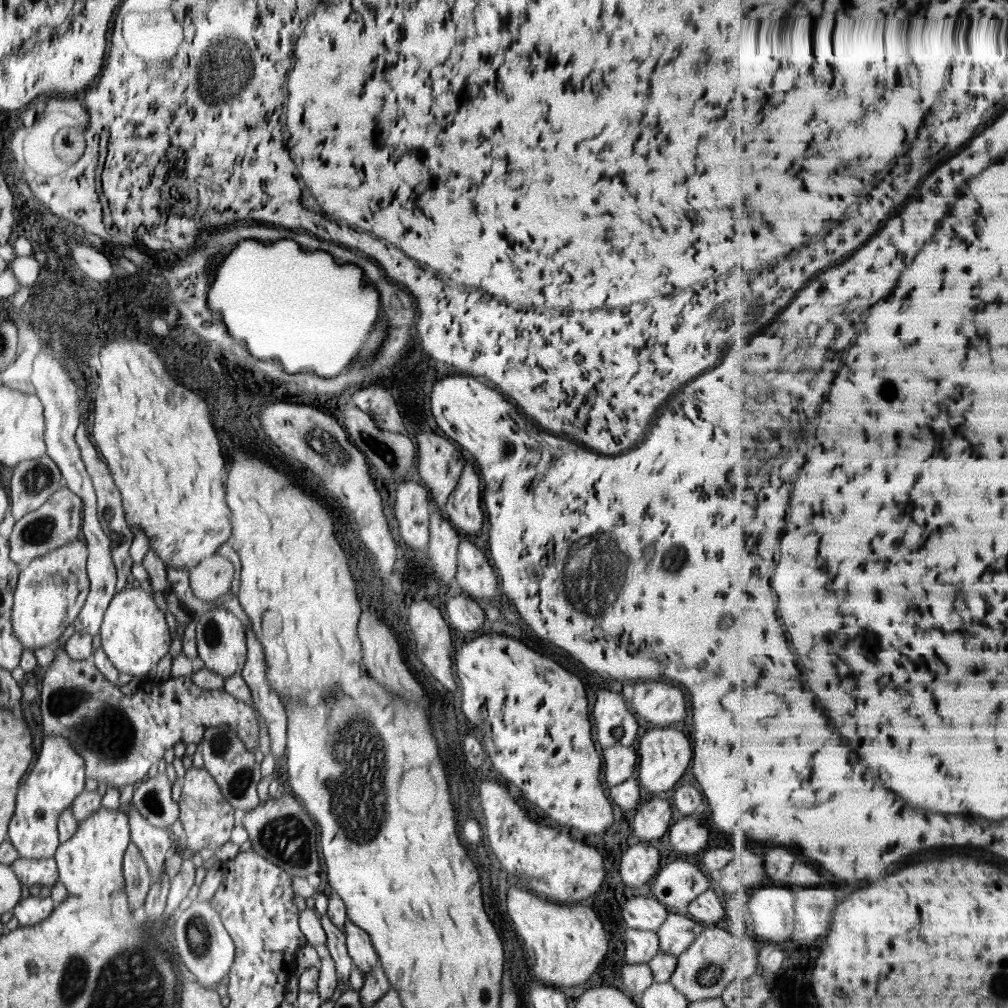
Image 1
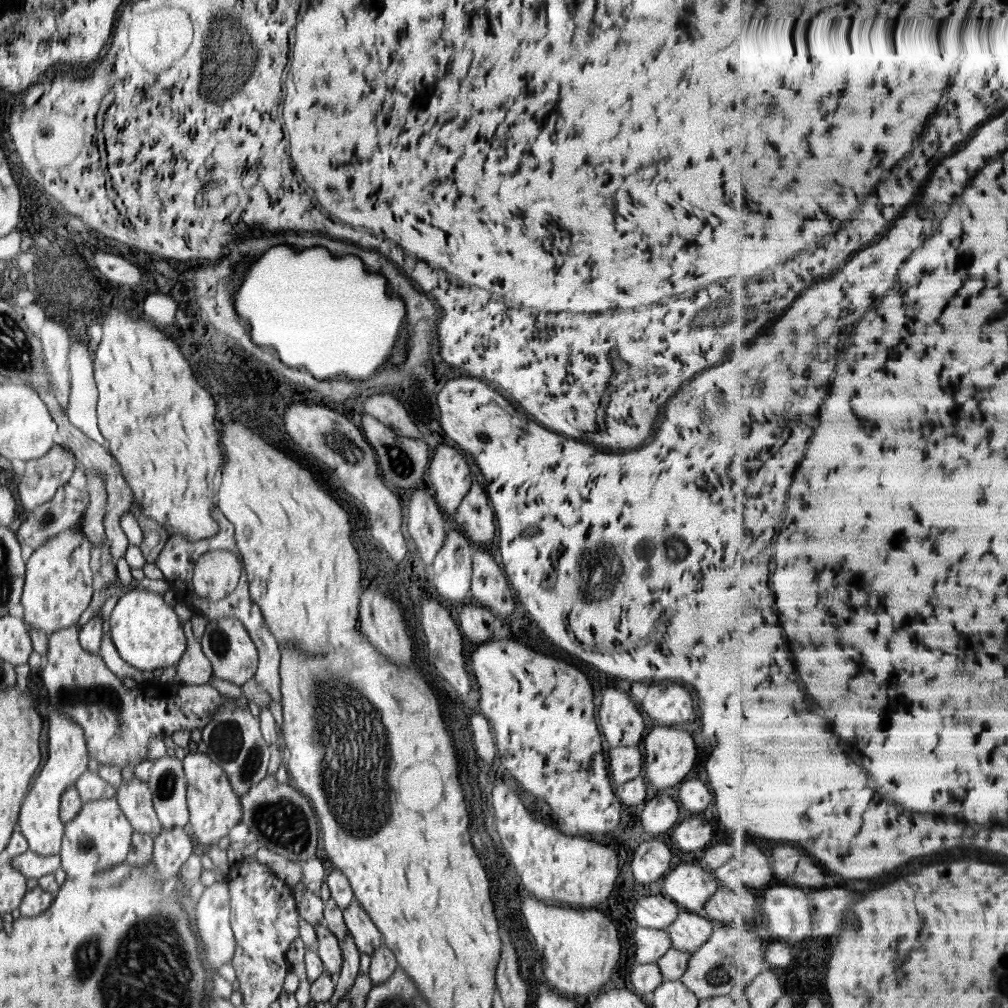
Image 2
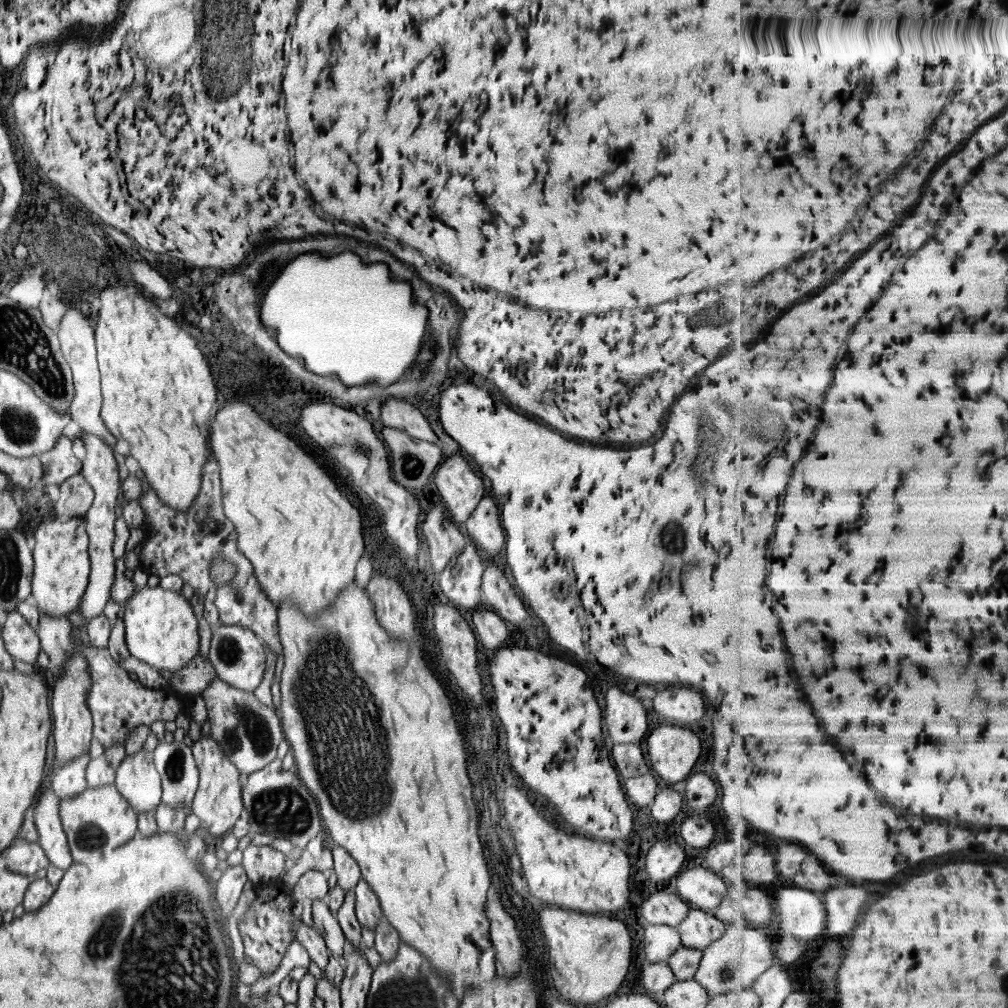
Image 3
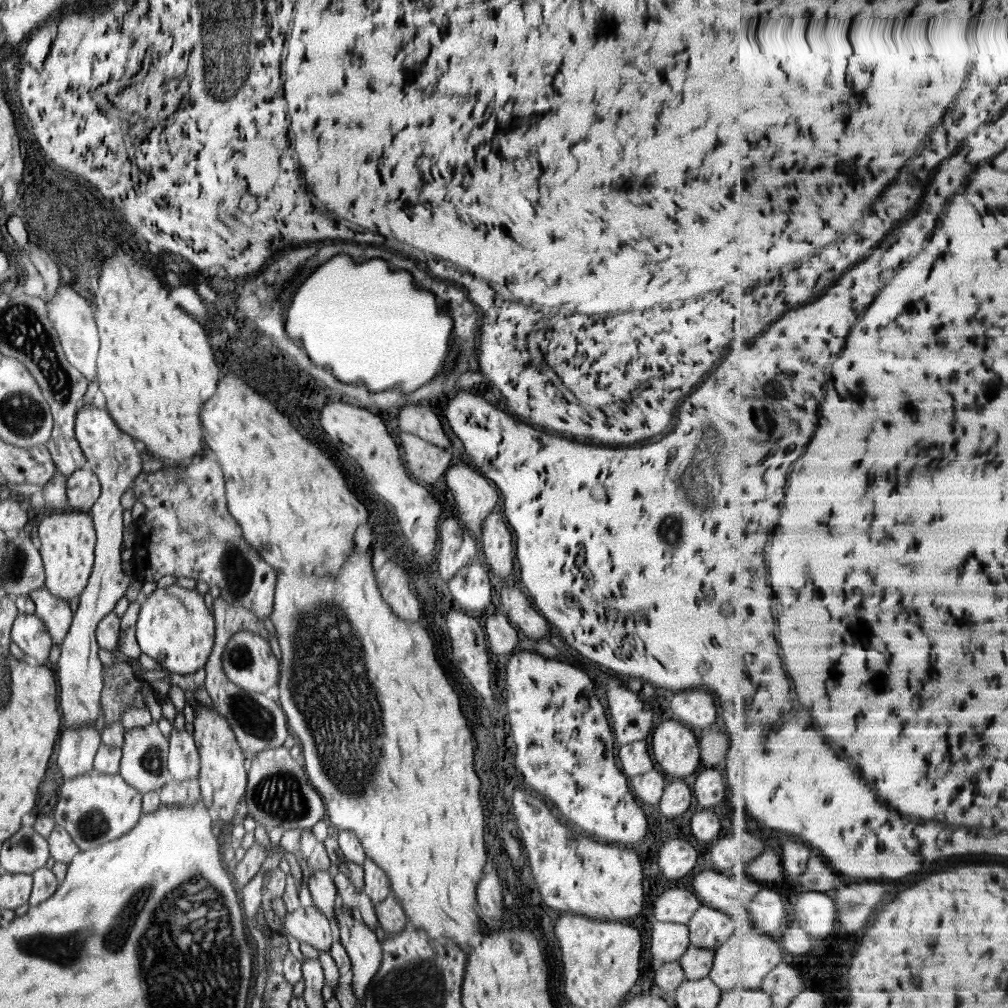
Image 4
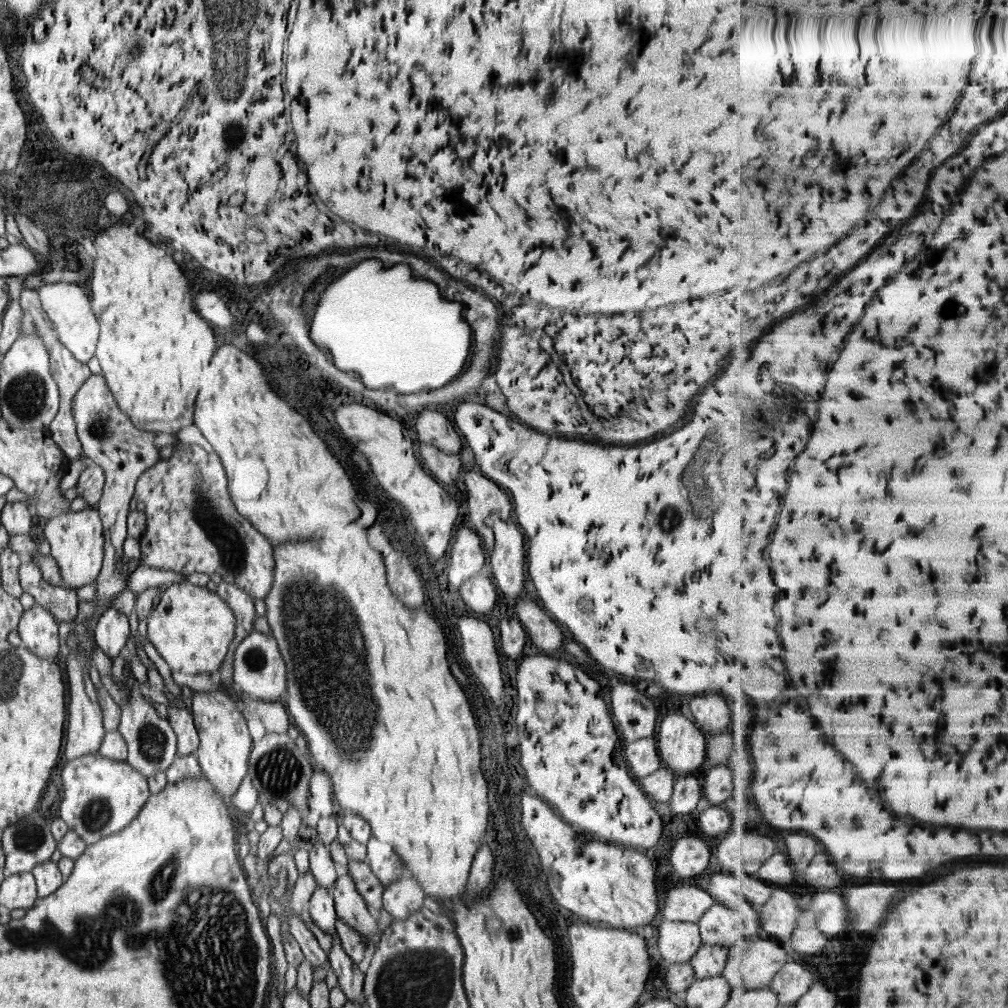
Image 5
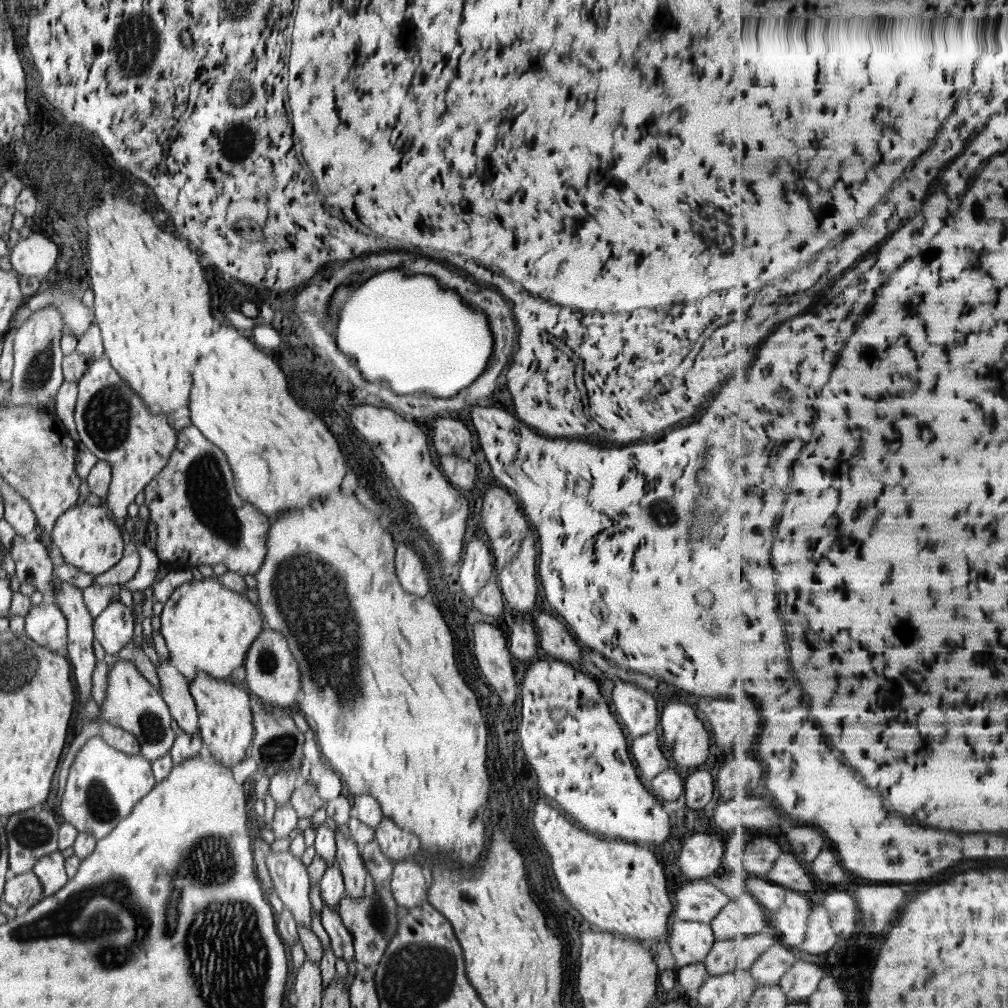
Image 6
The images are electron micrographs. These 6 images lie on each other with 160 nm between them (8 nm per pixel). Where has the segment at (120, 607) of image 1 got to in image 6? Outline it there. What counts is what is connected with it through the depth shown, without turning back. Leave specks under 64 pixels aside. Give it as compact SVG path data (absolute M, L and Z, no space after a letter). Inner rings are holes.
M205 578L204 581L192 580L176 587L170 598L163 603L160 613L160 631L169 650L170 663L191 683L198 671L205 672L215 679L233 675L232 672L245 664L245 658L252 642L266 627L258 604L253 604L246 595L230 590L220 580Z

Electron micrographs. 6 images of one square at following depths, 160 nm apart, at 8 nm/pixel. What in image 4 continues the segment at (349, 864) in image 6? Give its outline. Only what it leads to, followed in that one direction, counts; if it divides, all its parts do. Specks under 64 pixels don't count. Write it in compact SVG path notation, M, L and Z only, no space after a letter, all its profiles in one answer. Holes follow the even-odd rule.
M338 905L337 924L340 942L344 945L352 963L354 996L363 1001L366 988L380 968L383 952L376 933L362 920L358 921L348 907Z

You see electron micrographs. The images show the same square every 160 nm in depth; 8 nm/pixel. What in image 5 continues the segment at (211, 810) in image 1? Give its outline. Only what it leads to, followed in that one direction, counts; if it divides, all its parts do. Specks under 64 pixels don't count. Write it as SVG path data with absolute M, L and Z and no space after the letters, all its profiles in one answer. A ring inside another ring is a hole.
M222 686L214 691L194 693L192 699L190 712L199 737L198 750L194 753L201 766L201 774L222 797L232 797L248 774L253 743L247 721L238 710L237 700Z

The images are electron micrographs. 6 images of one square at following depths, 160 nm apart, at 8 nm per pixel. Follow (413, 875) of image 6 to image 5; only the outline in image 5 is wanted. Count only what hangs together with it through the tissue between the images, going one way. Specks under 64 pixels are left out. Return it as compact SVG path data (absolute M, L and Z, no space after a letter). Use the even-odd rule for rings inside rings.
M402 878L388 883L383 890L383 908L394 919L408 918L415 910L424 906L424 889L414 878Z

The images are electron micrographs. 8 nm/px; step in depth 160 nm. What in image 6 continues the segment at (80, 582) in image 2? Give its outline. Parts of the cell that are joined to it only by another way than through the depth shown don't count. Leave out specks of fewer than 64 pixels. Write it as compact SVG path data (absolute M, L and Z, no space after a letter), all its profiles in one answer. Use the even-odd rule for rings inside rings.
M89 503L74 505L66 510L54 524L52 541L54 541L66 563L83 573L94 576L110 570L122 557L124 540L117 524L108 518L110 514L105 506L94 506Z

